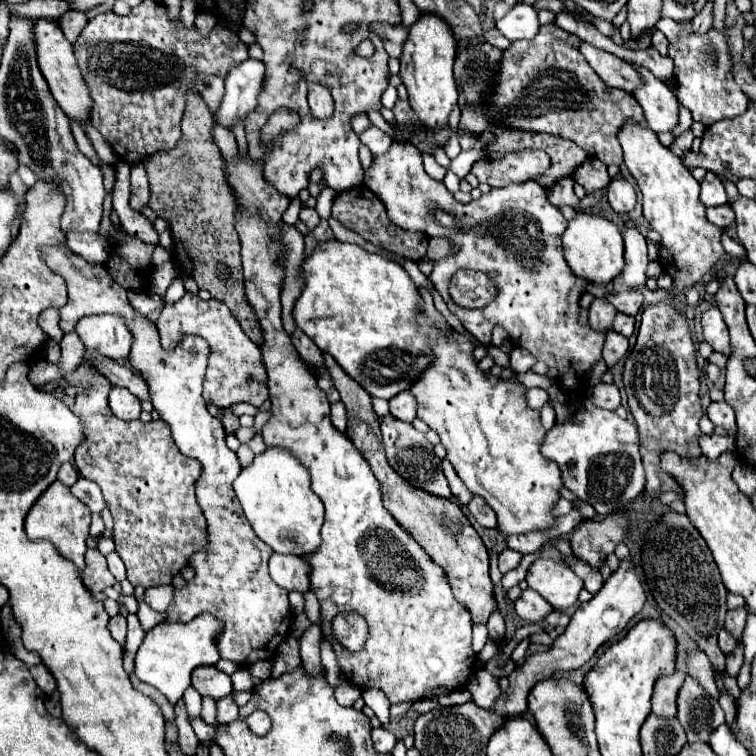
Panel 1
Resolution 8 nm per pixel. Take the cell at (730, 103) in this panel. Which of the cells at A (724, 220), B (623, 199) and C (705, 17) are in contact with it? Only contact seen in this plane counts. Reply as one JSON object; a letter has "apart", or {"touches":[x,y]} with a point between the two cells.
{"A":"apart","B":"apart","C":{"touches":[695,32]}}

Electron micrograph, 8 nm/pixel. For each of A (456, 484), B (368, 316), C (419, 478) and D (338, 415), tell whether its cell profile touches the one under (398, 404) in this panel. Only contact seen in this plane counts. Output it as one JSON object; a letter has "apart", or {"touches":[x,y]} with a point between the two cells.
{"A":"apart","B":{"touches":[398,393]},"C":{"touches":[399,419]},"D":"apart"}

